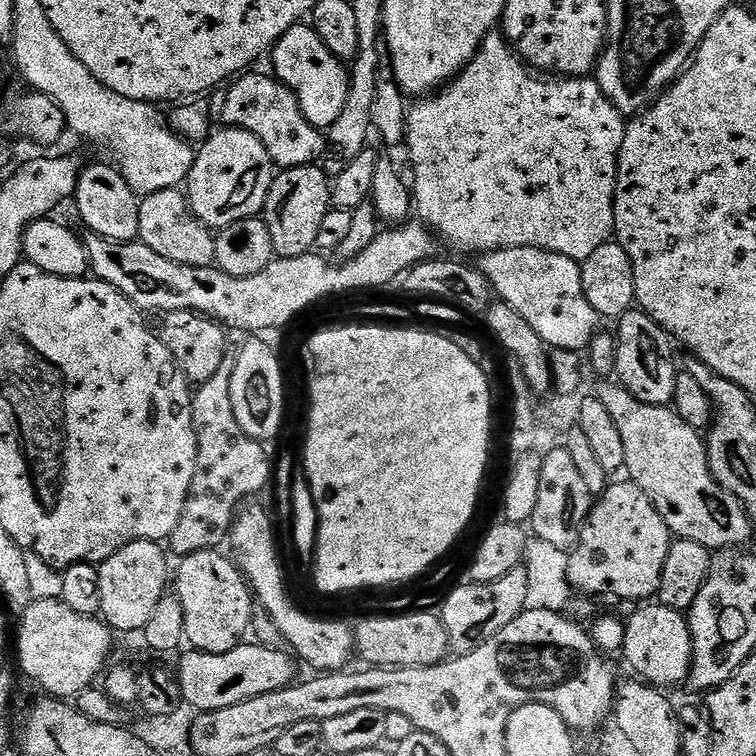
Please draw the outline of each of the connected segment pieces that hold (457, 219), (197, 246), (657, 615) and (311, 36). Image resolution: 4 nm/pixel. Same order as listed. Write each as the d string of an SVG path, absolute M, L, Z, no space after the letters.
M490 34L480 43L474 58L465 68L449 80L443 88L427 98L420 98L408 110L408 134L406 149L412 159L410 191L415 211L420 212L419 219L441 241L452 248L461 248L464 252L483 254L507 248L541 248L554 254L562 254L571 260L582 262L598 250L598 246L613 239L614 198L616 197L616 171L618 158L624 141L626 117L602 94L600 85L592 78L561 78L555 74L541 74L521 60L516 49L504 39L503 35Z
M180 188L158 190L158 194L143 197L138 214L138 230L140 243L150 246L150 250L155 250L157 254L162 254L162 258L170 258L170 262L199 268L215 265L216 237L213 229L192 213L187 195Z
M648 602L640 608L632 617L626 620L626 642L622 653L623 659L628 659L628 664L633 668L635 675L641 681L661 689L668 690L671 684L684 684L688 674L692 670L692 635L688 629L685 613L676 612L673 608L667 608L659 602Z
M308 22L298 23L286 30L286 34L282 34L280 41L270 49L271 56L271 71L280 83L292 91L294 98L298 98L298 106L302 106L306 122L315 128L327 130L338 119L338 114L342 114L342 106L346 106L349 69L345 61L338 59L328 49L326 42L318 38Z

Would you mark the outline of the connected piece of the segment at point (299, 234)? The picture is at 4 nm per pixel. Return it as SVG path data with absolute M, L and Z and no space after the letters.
M316 164L286 168L273 175L262 209L262 219L270 230L272 251L277 257L307 256L316 248L322 218L326 218L326 214L333 207L332 187L330 176Z

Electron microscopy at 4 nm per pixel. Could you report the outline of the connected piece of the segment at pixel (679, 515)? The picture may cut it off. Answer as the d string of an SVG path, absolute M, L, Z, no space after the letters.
M600 382L598 386L596 384L594 396L602 402L602 406L606 406L610 418L614 418L614 426L618 426L618 434L622 437L622 446L626 450L623 471L627 479L637 484L646 494L646 498L654 502L658 514L662 514L673 537L698 542L698 546L706 546L709 550L747 545L749 543L747 540L752 536L754 522L746 514L738 497L733 492L727 492L714 478L708 461L708 445L705 437L694 426L684 421L676 413L675 407L647 404L634 398L634 394L627 392L619 383L608 383L612 382Z

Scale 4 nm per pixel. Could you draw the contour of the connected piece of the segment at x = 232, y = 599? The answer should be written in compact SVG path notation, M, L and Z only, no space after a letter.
M223 551L199 552L183 557L179 561L180 569L174 572L174 594L182 602L182 614L186 614L187 643L195 651L210 654L226 654L226 650L234 650L249 635L250 625L254 620L254 597L250 585L244 579L239 567L231 559L223 556Z

